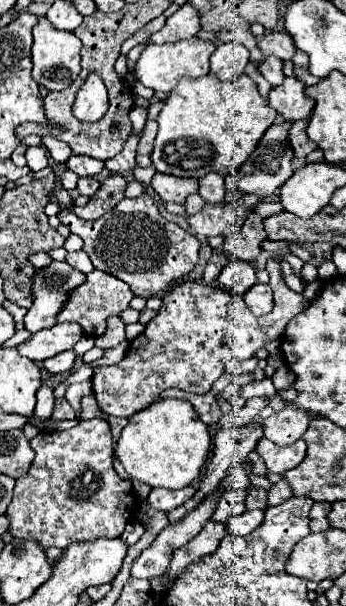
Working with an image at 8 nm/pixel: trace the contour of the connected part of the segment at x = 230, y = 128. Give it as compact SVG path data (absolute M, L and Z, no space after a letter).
M212 73L196 79L182 79L174 87L174 91L170 91L166 105L158 115L160 129L152 151L152 163L158 173L178 175L178 177L200 179L210 171L230 175L238 171L242 163L250 157L250 153L256 149L258 141L262 139L262 133L266 133L266 129L274 125L276 117L278 113L264 103L264 99L256 89L256 83L248 75L242 75L228 83L216 79Z

